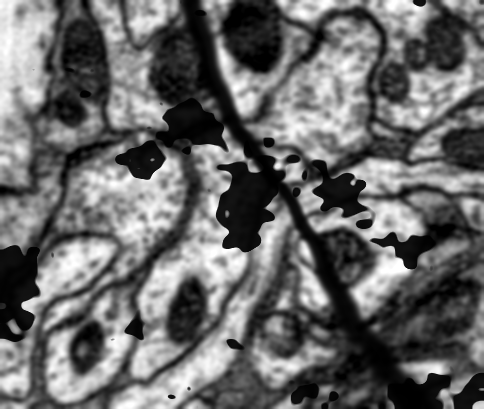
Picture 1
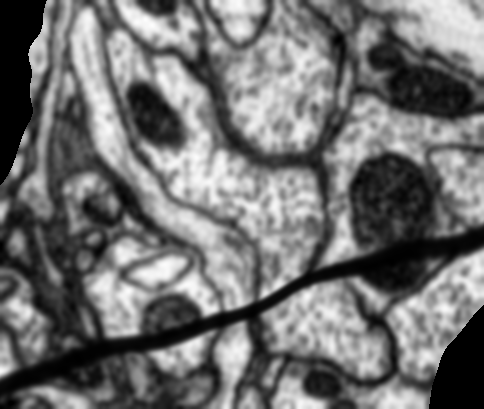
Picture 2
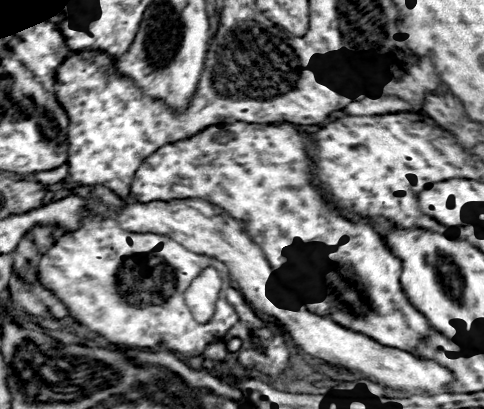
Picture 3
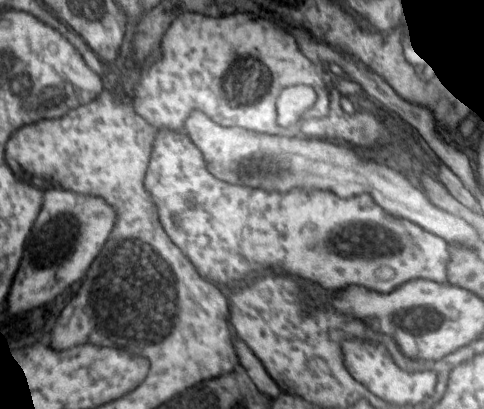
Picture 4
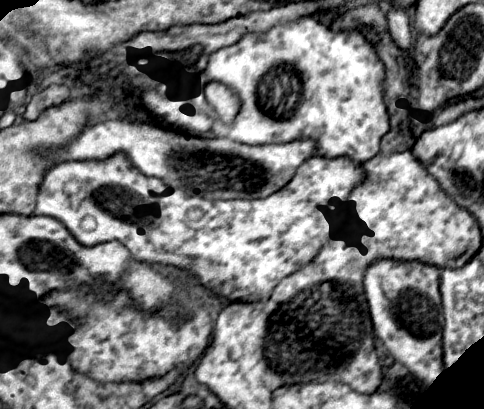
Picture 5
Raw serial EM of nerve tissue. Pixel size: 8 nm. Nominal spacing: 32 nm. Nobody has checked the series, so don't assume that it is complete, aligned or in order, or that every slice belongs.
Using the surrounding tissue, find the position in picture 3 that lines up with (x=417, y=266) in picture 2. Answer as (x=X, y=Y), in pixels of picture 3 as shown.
(x=164, y=13)

